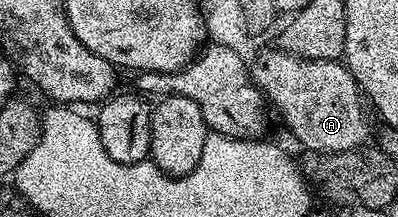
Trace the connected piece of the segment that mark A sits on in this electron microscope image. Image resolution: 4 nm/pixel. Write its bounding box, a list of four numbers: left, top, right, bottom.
[250,49,369,154]

